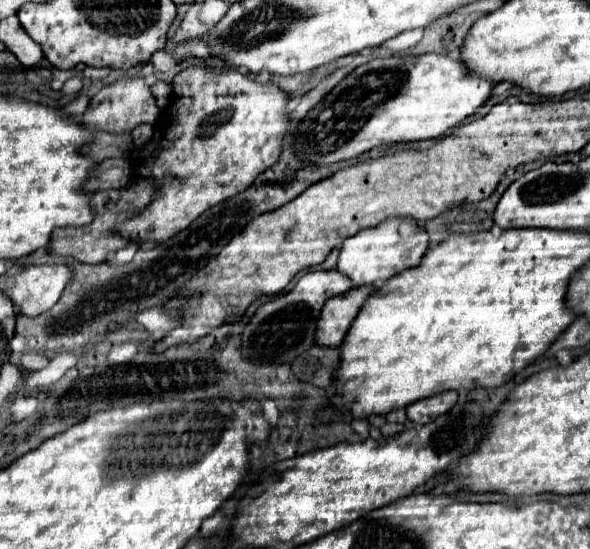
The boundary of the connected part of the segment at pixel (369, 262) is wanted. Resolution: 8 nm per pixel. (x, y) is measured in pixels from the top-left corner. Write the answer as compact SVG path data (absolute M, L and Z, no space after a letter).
M388 219L380 223L378 227L364 229L358 235L350 237L344 241L340 255L338 255L338 265L336 271L342 273L352 281L354 287L362 285L382 285L394 275L402 273L404 269L416 267L422 259L422 255L428 249L428 235L420 223L414 219Z

